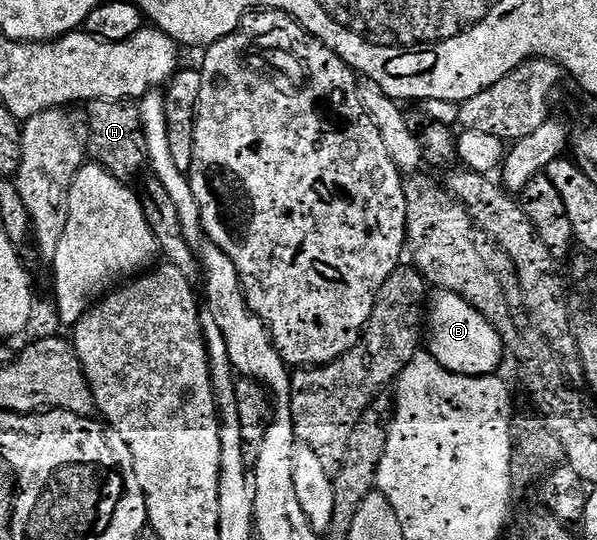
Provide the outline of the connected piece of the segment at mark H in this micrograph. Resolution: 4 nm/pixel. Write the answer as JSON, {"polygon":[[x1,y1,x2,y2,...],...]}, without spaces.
{"polygon":[[96,100,85,107,86,126,84,122,84,150,90,154,97,165,103,166,108,173,127,184,147,169,148,144,144,140,144,128,140,112,133,101,113,102]]}

